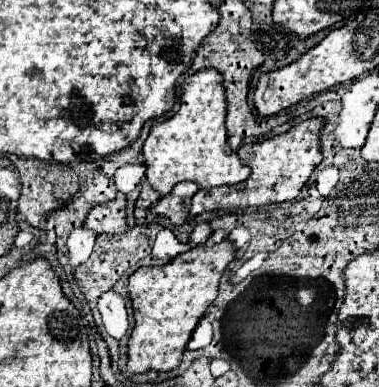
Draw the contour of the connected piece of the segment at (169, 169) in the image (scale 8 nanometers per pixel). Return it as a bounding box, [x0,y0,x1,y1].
[143,70,251,196]

